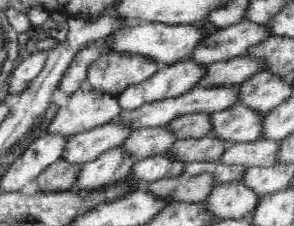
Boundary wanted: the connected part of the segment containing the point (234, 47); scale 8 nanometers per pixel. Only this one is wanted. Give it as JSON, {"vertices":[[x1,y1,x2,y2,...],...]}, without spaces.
{"vertices":[[246,18,238,24,216,29,210,38,206,38,194,50,192,59,211,65,216,61,246,55,250,48,262,44,270,37,274,37,272,25,268,27,268,23,258,23]]}

